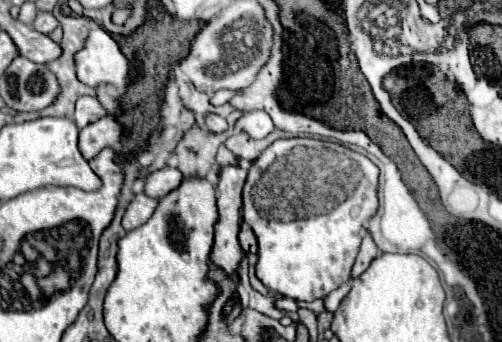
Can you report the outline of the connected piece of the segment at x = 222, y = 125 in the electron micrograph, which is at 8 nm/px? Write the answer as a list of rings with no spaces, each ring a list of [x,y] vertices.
[[[208,114],[208,116],[206,116],[206,128],[208,128],[210,132],[214,132],[214,134],[220,134],[220,132],[228,130],[228,122],[222,120],[222,118],[216,116],[216,114]]]

